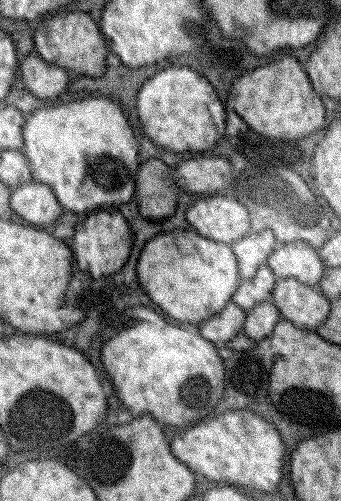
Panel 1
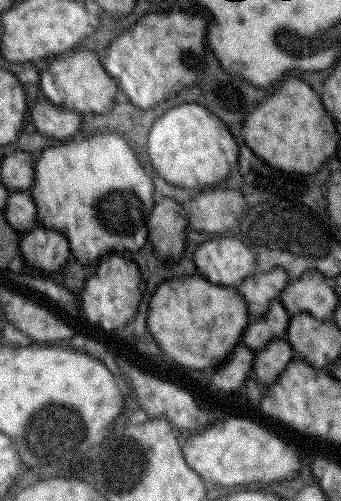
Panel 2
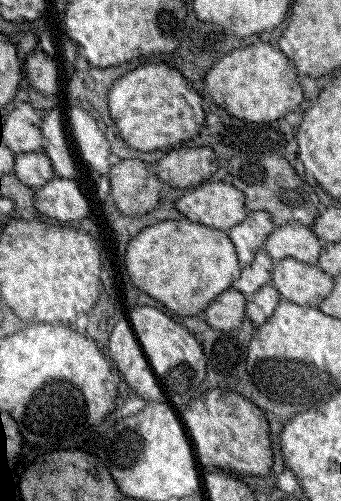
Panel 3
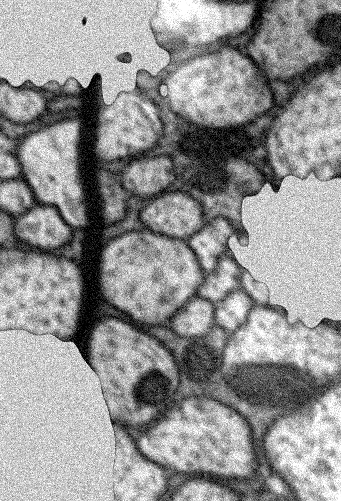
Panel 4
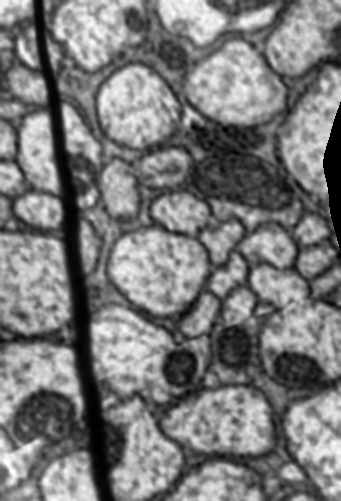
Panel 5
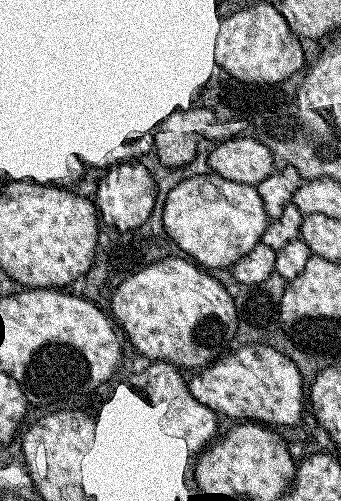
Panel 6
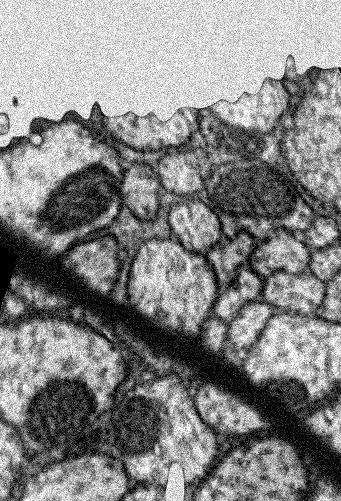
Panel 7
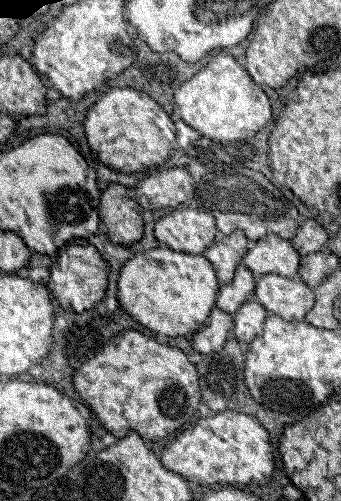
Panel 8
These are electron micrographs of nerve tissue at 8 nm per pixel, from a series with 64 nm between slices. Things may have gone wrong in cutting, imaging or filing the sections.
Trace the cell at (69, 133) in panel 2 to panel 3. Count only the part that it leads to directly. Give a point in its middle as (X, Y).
(48, 76)

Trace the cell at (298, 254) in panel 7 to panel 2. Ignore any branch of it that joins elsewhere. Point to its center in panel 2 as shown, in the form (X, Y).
(310, 292)

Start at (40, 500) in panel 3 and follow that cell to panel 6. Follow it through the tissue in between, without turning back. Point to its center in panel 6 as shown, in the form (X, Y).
(62, 448)

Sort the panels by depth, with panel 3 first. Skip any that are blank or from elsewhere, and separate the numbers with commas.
3, 4, 6, 1, 8, 5, 2, 7

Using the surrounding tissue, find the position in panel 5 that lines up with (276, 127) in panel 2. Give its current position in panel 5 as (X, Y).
(216, 84)

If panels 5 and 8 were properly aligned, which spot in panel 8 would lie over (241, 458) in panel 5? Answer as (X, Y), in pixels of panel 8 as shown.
(243, 485)

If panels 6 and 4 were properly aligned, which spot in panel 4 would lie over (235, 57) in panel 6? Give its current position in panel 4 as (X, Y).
(193, 102)

